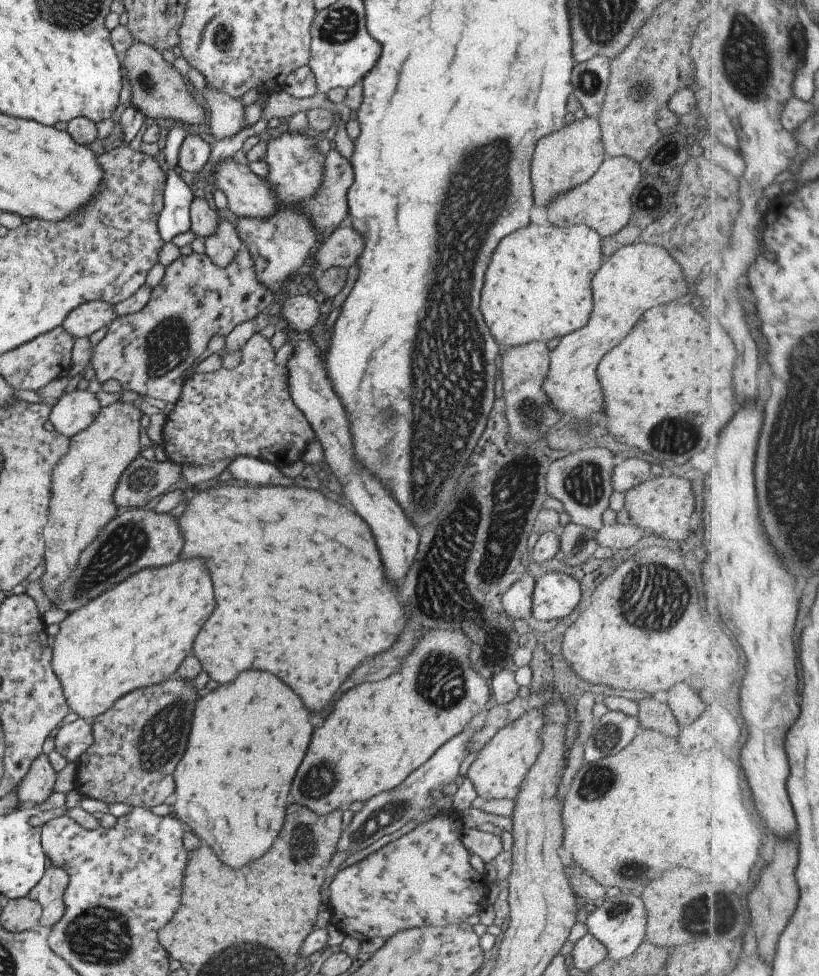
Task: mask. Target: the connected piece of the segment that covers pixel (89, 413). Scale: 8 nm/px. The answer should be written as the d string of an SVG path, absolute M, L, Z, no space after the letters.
M73 389L62 394L50 408L49 422L54 430L66 436L68 440L82 431L99 412L99 403L95 393Z

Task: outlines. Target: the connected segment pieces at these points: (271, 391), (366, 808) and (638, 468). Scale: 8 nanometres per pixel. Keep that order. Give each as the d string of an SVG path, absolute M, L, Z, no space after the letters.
M258 331L250 336L240 352L241 362L236 368L226 370L221 367L210 373L193 372L191 378L182 383L179 398L162 426L161 446L167 460L183 466L203 466L220 458L233 460L233 456L243 456L261 459L278 467L293 463L301 456L303 444L313 438L313 432L304 414L291 400L286 366L279 366L274 361L275 350Z
M483 708L478 715L474 716L471 724L465 730L439 746L421 766L412 770L397 786L377 793L367 802L363 802L363 808L353 814L349 823L342 825L334 852L345 852L347 856L353 856L369 844L373 844L375 840L379 840L381 836L397 832L409 820L423 816L421 810L427 808L431 802L436 800L429 797L429 790L439 790L441 786L454 782L455 776L458 775L458 766L468 754L468 742L472 734L482 727L486 714L487 711Z
M627 458L612 468L610 483L613 490L627 492L651 477L650 464L639 458Z

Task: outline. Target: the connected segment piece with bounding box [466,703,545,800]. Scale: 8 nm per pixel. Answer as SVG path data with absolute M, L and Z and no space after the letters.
M532 703L518 719L500 728L472 757L468 763L466 777L469 778L477 798L513 799L519 790L529 767L540 751L538 730L543 724L544 704L532 707Z

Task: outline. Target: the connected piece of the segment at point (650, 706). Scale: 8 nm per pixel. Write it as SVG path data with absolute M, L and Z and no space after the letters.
M643 698L637 702L637 716L635 718L641 728L659 730L669 736L677 736L677 732L679 732L669 708L665 704L655 702L653 698Z

